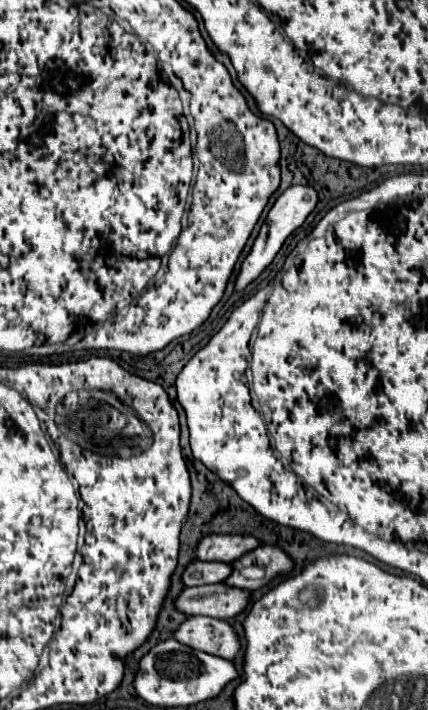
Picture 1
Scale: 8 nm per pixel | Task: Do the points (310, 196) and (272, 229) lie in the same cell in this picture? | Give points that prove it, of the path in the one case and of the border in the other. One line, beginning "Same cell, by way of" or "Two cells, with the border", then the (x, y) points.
Same cell, by way of (300, 193)

